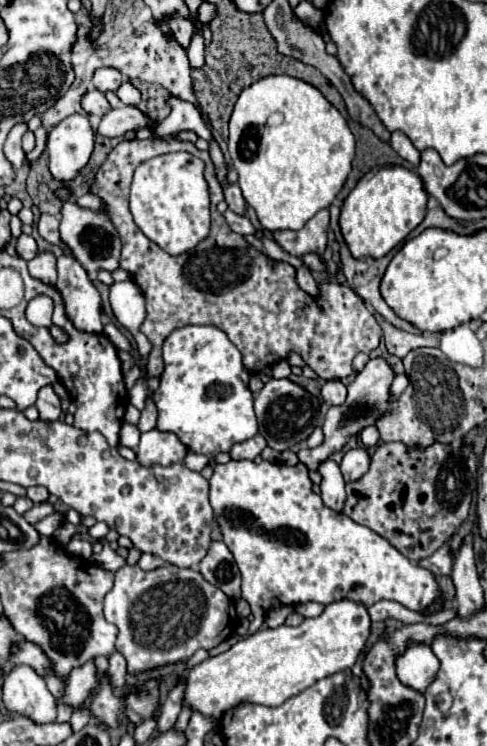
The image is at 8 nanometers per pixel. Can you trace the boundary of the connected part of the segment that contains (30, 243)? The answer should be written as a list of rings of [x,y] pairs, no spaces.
[[[21,234],[17,238],[17,254],[23,258],[23,260],[31,260],[37,256],[37,242],[33,240],[33,236],[27,236],[27,234]]]

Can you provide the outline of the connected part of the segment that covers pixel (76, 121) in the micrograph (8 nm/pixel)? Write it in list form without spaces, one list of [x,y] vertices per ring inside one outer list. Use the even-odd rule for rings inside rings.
[[[73,114],[59,122],[47,138],[51,174],[61,180],[73,180],[89,162],[95,146],[95,132],[85,114]]]

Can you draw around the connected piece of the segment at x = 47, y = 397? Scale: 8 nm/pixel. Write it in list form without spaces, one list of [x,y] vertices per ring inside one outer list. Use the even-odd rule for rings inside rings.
[[[43,386],[39,390],[35,406],[39,410],[39,418],[45,418],[49,422],[53,422],[53,418],[61,416],[61,398],[55,394],[53,386]]]

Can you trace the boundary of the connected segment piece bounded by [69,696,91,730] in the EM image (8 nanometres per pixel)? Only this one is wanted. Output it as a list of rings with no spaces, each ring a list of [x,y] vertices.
[[[91,696],[73,712],[73,716],[71,716],[71,726],[73,726],[73,730],[81,730],[87,722],[89,722],[89,718],[91,718],[91,714],[89,714],[89,706],[91,706]]]

